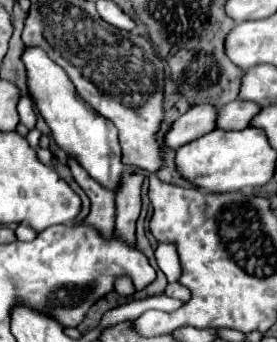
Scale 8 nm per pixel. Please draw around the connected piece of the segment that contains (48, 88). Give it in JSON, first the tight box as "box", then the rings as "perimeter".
{"box":[22,47,124,189],"perimeter":[[[26,47],[22,53],[22,61],[28,71],[28,89],[30,95],[52,129],[54,141],[66,151],[78,157],[78,161],[84,165],[84,169],[94,177],[96,181],[102,181],[106,189],[118,189],[118,183],[124,173],[124,165],[120,161],[120,145],[118,145],[118,131],[110,121],[106,121],[102,115],[98,115],[90,103],[86,103],[68,75],[46,55],[44,49],[40,47]]]}

